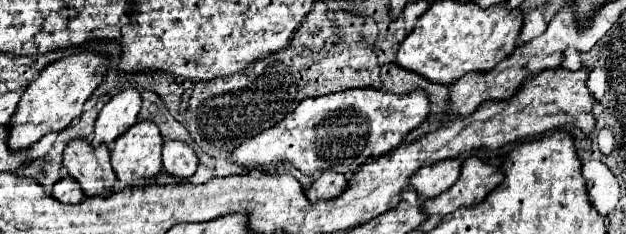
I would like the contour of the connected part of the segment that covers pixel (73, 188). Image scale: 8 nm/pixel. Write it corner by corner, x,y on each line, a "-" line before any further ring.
61,178
55,186
53,186
53,196
59,200
59,202
65,202
65,204
77,204
85,198
81,186
77,186
77,182
73,182
73,178

